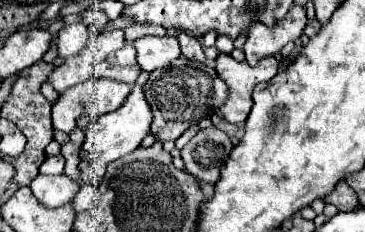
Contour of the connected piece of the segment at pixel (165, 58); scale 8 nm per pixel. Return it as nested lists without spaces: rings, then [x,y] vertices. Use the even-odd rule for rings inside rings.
[[[143,36],[133,42],[137,50],[137,64],[145,72],[153,72],[157,68],[167,66],[175,58],[181,56],[179,52],[179,42],[175,36]]]

